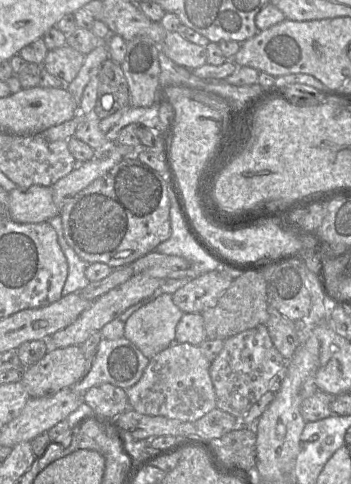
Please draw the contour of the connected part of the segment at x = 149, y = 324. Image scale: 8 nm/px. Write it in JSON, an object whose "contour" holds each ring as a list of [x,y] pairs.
{"contour":[[[163,293],[142,305],[124,324],[124,337],[133,343],[148,359],[168,348],[175,340],[176,326],[183,312],[174,304],[171,294]]]}

